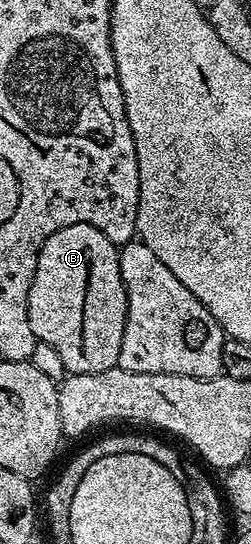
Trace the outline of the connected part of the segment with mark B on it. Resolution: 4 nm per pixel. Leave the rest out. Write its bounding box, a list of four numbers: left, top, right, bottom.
[27,224,127,374]

